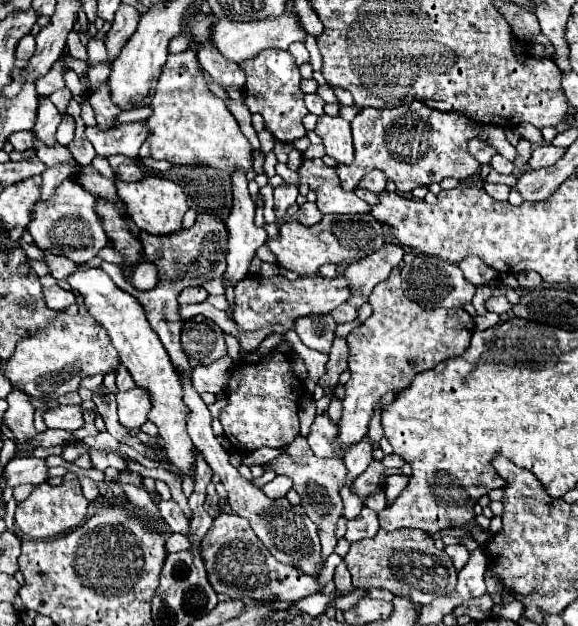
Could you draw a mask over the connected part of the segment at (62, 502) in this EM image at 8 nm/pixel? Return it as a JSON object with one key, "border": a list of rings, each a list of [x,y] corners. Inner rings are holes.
{"border":[[[74,479],[52,486],[48,482],[38,485],[24,501],[16,507],[16,523],[30,539],[50,539],[78,527],[86,517],[88,501],[82,495],[80,481]]]}

